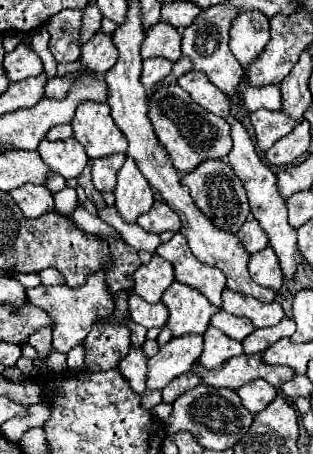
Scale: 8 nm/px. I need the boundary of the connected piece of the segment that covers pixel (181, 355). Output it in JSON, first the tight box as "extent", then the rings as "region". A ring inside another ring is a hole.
{"extent":[146,334,202,390],"region":[[[186,334],[180,338],[172,338],[166,346],[160,348],[156,356],[148,360],[146,388],[162,390],[184,372],[192,370],[192,364],[198,360],[202,352],[202,334]]]}

